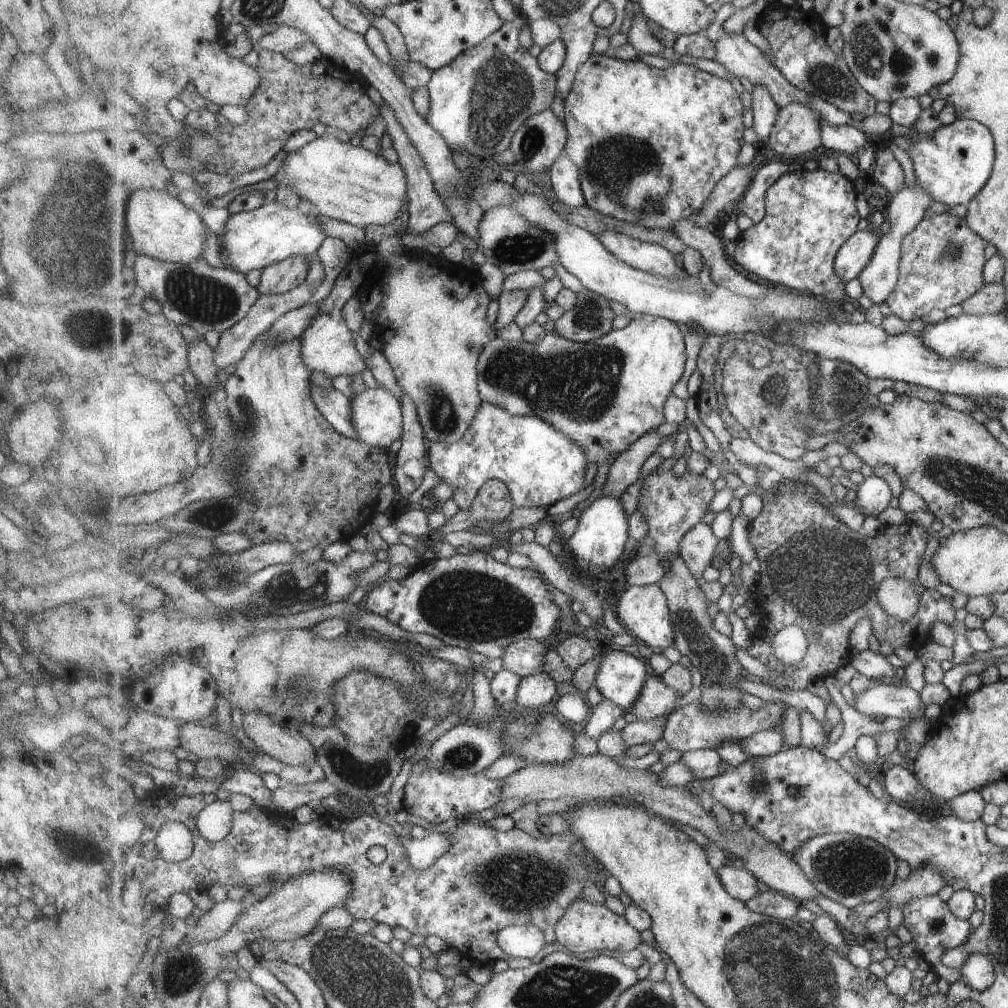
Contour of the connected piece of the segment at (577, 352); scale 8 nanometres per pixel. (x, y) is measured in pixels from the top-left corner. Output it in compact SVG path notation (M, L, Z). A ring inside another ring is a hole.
M633 314L632 322L629 326L622 329L613 329L609 334L602 336L599 340L589 343L575 342L575 340L569 340L561 334L556 332L548 333L543 342L539 344L531 344L529 341L507 341L497 334L483 348L481 352L478 369L479 369L479 394L481 394L481 400L483 402L489 402L489 404L501 405L512 414L512 416L539 416L541 420L549 422L551 426L555 426L557 430L561 430L563 434L567 434L569 438L573 438L585 452L587 452L587 468L590 473L593 473L596 468L601 466L606 460L612 461L615 458L619 458L619 454L627 452L631 448L631 444L635 444L645 433L649 432L657 426L665 423L665 412L663 412L663 406L665 402L669 400L669 395L673 394L673 386L681 380L683 372L685 372L685 362L687 362L687 350L685 350L685 334L681 332L678 323L665 317L657 317L647 314Z

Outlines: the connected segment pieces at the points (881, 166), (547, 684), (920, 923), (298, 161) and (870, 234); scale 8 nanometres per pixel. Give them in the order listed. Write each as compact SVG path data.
M883 148L877 152L875 155L875 166L873 166L872 170L872 178L875 179L885 190L890 192L890 196L893 194L897 194L899 190L903 190L905 188L905 172L903 172L903 168L901 168L901 164L899 164L899 160L897 160L897 156L891 152L891 148Z
M542 672L531 675L521 680L519 692L514 704L523 710L537 710L545 704L549 704L557 696L557 682L553 680L551 674Z
M925 896L925 898L913 898L903 907L902 914L904 921L902 924L910 931L913 940L920 950L920 954L925 956L933 970L940 978L944 978L950 985L961 983L963 972L961 970L949 970L949 966L943 964L942 957L945 952L953 950L965 944L974 931L969 920L961 920L952 911L948 901L943 901L939 896Z
M320 136L299 146L295 152L285 152L281 170L273 176L278 189L295 190L303 200L317 206L323 216L367 229L401 221L407 206L409 181L401 164L391 164L380 152L345 143L334 136Z
M866 228L863 231L857 231L851 239L843 246L839 247L836 257L835 272L839 278L851 282L869 266L873 260L877 246L881 242L881 234Z

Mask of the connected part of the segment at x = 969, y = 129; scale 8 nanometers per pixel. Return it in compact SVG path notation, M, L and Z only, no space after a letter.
M965 118L942 124L933 132L912 129L906 137L913 140L913 146L906 152L913 162L917 182L945 206L967 206L987 186L996 163L996 141L991 130L979 121Z

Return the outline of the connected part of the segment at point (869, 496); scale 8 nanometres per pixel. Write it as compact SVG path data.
M872 474L858 486L854 503L861 514L877 516L880 512L889 508L893 496L894 494L889 488L889 484Z

